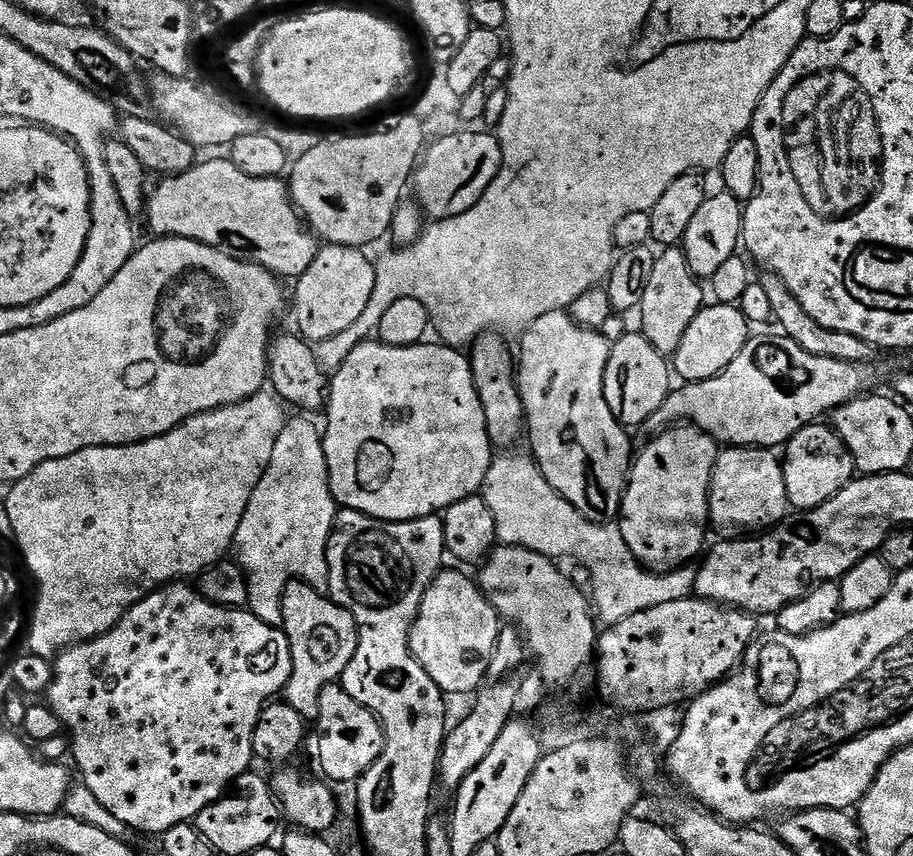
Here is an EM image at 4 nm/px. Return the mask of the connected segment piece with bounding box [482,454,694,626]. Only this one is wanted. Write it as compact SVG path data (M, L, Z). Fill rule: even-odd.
M500 454L493 459L490 470L484 479L484 487L482 495L486 506L490 506L490 514L494 514L494 526L496 527L496 539L500 544L509 544L515 548L525 548L531 552L537 552L549 558L557 558L556 556L573 556L586 571L592 575L592 592L590 591L591 599L594 601L595 611L598 613L598 620L601 625L611 626L622 622L626 618L630 618L634 614L642 614L642 610L650 610L654 606L662 606L662 602L678 602L679 600L687 600L694 592L694 572L691 567L681 566L665 571L661 574L656 570L649 570L643 567L639 560L637 560L634 553L630 550L630 546L626 546L626 538L622 538L622 530L619 523L609 522L607 524L592 524L582 514L578 514L578 510L574 510L574 506L570 506L570 502L566 502L566 498L562 498L550 486L550 482L546 482L546 478L540 472L536 461L532 459L531 455L524 454L524 456L508 456L512 454Z

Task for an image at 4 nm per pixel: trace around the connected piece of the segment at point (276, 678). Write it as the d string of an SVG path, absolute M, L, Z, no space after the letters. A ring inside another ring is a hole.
M173 582L164 585L162 588L157 588L155 592L148 593L146 598L142 598L139 602L125 614L121 620L119 620L113 628L106 634L102 634L98 638L93 640L87 640L81 644L76 644L72 648L66 648L59 656L55 657L52 664L52 678L47 685L48 697L46 697L46 703L51 708L52 713L60 719L61 725L66 729L67 735L70 737L70 756L71 759L76 759L76 764L80 767L80 772L84 775L82 780L83 787L88 788L93 794L94 798L98 798L98 802L102 802L102 806L106 806L106 810L110 810L110 814L114 814L114 818L118 818L118 822L122 822L127 828L132 829L133 833L140 834L140 832L157 832L157 834L163 834L169 832L175 824L189 823L198 813L202 810L206 810L206 806L210 806L214 801L220 799L231 789L232 785L236 783L236 779L239 776L244 775L253 767L254 757L252 754L252 739L254 738L254 730L256 729L256 723L260 717L260 711L266 707L270 698L275 692L283 693L285 691L288 679L292 673L292 655L290 654L290 642L286 638L286 634L280 629L270 626L266 622L262 622L260 617L255 616L252 611L242 608L223 608L218 606L214 602L210 602L205 598L202 593L195 587L192 588L188 582Z

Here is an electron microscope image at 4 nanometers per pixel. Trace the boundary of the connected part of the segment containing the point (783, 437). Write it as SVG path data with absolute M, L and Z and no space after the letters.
M753 335L746 346L742 346L742 354L738 354L738 358L734 358L734 362L714 378L684 382L673 387L666 402L662 402L662 406L658 406L656 413L644 423L643 431L659 434L673 426L688 425L699 428L724 446L776 450L787 445L788 440L806 425L817 423L844 403L879 389L876 387L880 384L880 372L875 363L855 364L838 362L834 358L818 358L814 354L806 354L806 350L790 337L775 335Z

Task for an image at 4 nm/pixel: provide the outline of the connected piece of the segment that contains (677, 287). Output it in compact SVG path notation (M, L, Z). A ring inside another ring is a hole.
M668 246L659 253L654 262L654 271L650 273L650 282L646 282L646 294L638 309L640 315L639 331L648 339L650 346L658 350L665 358L675 357L678 346L682 343L682 334L686 334L690 322L706 304L706 288L690 270L686 262L683 247Z

